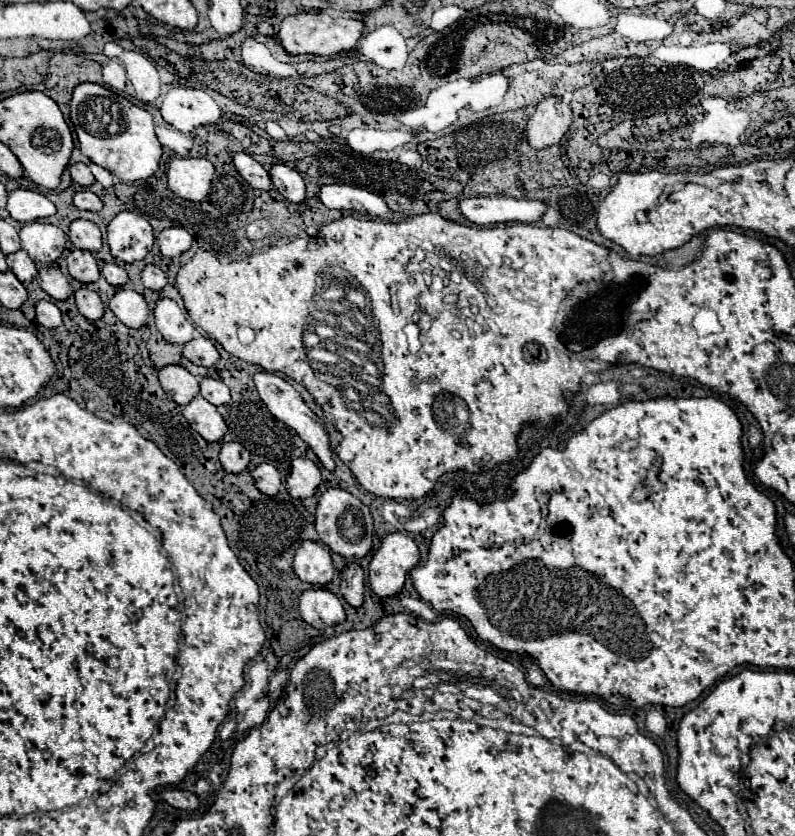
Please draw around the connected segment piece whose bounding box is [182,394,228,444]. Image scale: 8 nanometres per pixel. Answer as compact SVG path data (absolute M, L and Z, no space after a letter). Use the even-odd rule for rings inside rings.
M200 394L182 408L182 414L190 422L190 426L210 444L222 440L222 436L228 430L226 422L222 420L222 416L216 410L216 406L210 404L208 400L204 400Z

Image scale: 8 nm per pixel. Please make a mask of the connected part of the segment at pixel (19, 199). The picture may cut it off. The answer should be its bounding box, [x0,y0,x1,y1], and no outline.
[8,188,56,222]

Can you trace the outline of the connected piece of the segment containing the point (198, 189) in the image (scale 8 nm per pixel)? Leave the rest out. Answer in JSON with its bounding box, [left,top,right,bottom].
[168,158,214,202]

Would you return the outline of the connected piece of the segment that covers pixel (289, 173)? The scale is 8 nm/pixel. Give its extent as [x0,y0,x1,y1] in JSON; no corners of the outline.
[270,164,306,202]

